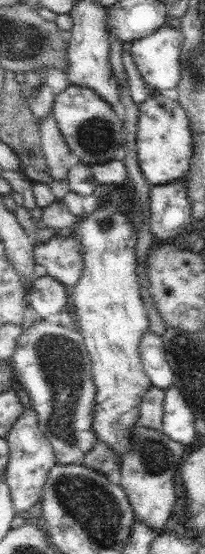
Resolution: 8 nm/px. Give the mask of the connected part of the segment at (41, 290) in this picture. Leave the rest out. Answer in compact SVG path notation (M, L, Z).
M48 274L34 280L31 301L33 309L47 318L50 314L63 312L72 302L72 294L69 286Z

